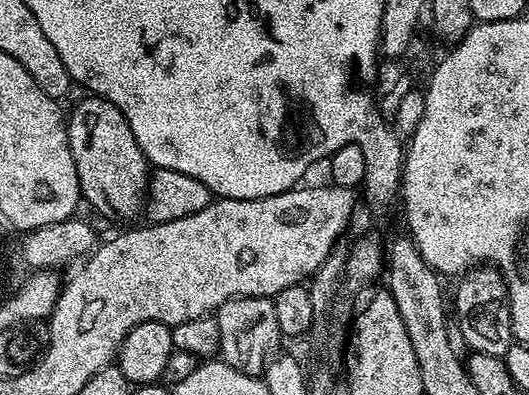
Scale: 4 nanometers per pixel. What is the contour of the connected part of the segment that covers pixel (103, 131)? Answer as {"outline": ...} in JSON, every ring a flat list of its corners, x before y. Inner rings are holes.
{"outline":[[83,95,83,100,68,112,66,133,68,146,72,150,72,162,76,162,78,190,83,201,86,200,98,212,106,216,115,216,118,220,130,220,133,216,141,217,146,207,146,185,150,182,151,165,146,155,140,150,132,134,132,126,120,114,120,110,105,96]]}

